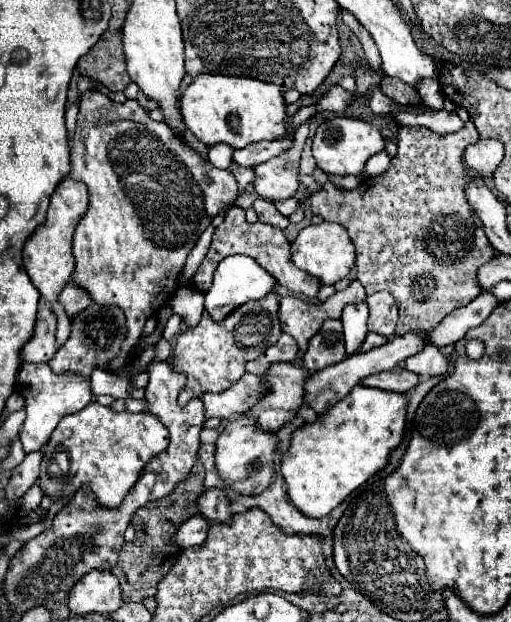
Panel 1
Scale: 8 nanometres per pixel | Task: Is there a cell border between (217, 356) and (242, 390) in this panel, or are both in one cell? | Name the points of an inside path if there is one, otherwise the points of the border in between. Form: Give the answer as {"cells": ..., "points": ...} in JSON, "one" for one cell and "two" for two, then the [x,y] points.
{"cells":"two","points":[[199,397],[206,392],[218,393],[228,390],[228,388],[232,387],[232,384],[238,382],[246,373]]}

